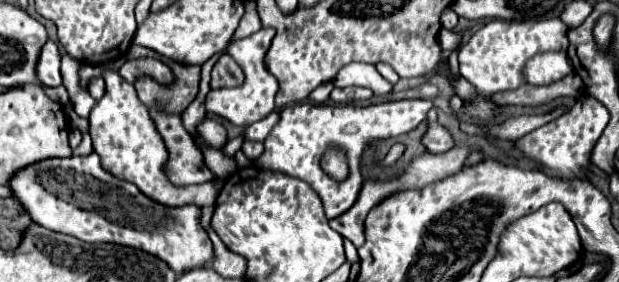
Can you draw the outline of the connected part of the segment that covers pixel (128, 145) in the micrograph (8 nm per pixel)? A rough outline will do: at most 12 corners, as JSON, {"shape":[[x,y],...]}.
{"shape":[[106,71],[90,113],[102,167],[166,205],[212,207],[224,180],[174,185],[134,85]]}

